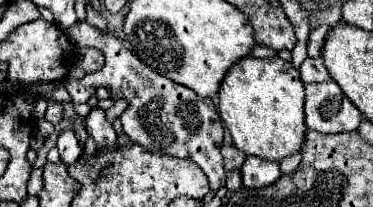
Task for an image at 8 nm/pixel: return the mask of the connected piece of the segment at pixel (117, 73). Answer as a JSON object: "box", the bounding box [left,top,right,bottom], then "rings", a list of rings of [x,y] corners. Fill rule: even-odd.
{"box":[67,21,225,191],"rings":[[[77,21],[67,29],[67,37],[75,47],[93,47],[99,49],[105,57],[105,67],[93,75],[85,75],[83,79],[67,79],[67,91],[73,103],[85,103],[87,91],[95,91],[97,87],[107,87],[111,99],[125,99],[129,105],[121,113],[123,133],[133,141],[143,145],[147,151],[165,153],[171,157],[187,157],[195,161],[201,171],[209,179],[211,191],[217,191],[225,185],[221,143],[223,143],[223,125],[219,115],[215,113],[211,99],[197,97],[191,89],[167,79],[165,75],[149,69],[133,51],[129,51],[123,41],[107,31],[91,27],[87,21]]]}

